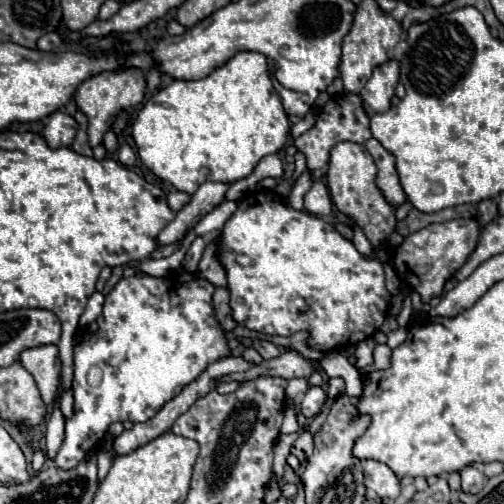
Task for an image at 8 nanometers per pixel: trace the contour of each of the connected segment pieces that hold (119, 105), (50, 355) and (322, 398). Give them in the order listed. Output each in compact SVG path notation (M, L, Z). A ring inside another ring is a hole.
M128 68L128 70L116 70L116 72L102 72L96 74L92 78L88 78L86 82L82 82L76 90L76 106L78 110L82 110L88 118L88 142L92 148L96 148L106 130L110 130L110 124L114 122L116 114L120 114L120 110L132 108L136 104L142 102L146 92L146 80L144 80L144 72L136 70L136 68Z
M52 344L28 348L20 354L20 364L34 376L36 386L42 394L42 400L46 404L54 402L58 396L58 386L60 386L58 348Z
M310 386L308 392L304 394L302 398L302 404L300 404L300 412L310 420L312 416L316 416L320 412L320 408L324 406L326 402L326 392L324 388L320 386Z

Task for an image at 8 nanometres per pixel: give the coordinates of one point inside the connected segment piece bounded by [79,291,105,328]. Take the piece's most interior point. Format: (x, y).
(94, 308)

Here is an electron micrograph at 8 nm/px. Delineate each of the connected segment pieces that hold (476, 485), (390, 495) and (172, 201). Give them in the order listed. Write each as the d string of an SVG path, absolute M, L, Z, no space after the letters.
M466 466L460 470L462 476L462 490L466 494L478 494L484 488L486 476L482 474L482 470L478 466Z
M362 460L364 470L364 486L366 490L376 492L382 500L396 500L400 494L400 480L386 468L386 464L378 464L374 460Z
M172 192L172 194L168 194L168 206L170 206L174 212L178 212L188 200L190 200L190 196L188 196L186 192Z

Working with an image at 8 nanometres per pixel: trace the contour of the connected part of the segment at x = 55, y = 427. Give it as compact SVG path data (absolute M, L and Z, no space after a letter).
M56 404L54 406L54 412L52 412L50 420L48 420L48 430L46 430L46 454L48 454L50 460L56 456L58 448L60 448L64 440L65 422L66 418L62 416L60 406Z

